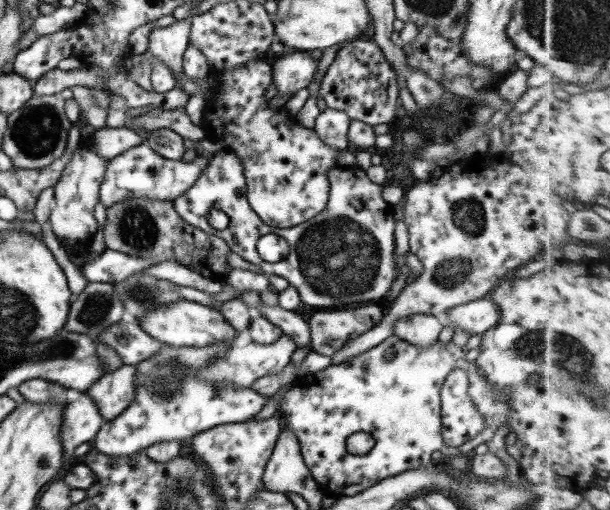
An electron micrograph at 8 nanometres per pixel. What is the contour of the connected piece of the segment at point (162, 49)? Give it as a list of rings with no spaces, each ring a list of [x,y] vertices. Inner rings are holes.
[[[189,16],[181,21],[176,20],[168,27],[158,27],[156,21],[148,22],[148,25],[152,27],[147,52],[164,62],[165,66],[168,66],[174,72],[178,89],[183,89],[180,83],[181,74],[184,73],[182,58],[190,44],[190,20],[192,18],[193,16]]]

